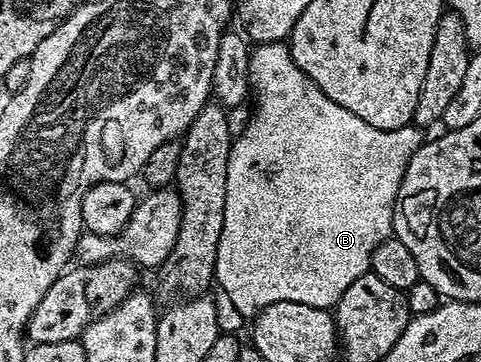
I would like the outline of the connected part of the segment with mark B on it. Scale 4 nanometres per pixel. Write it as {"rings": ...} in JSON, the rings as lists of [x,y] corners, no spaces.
{"rings":[[[286,41],[281,42],[261,42],[251,50],[251,63],[249,64],[250,89],[253,91],[253,102],[255,98],[255,115],[247,122],[247,127],[243,131],[238,131],[237,137],[231,143],[231,151],[229,152],[229,164],[227,165],[227,179],[225,180],[225,224],[221,232],[221,240],[217,244],[217,264],[215,265],[215,281],[214,285],[218,289],[229,296],[233,300],[234,307],[244,316],[254,316],[262,312],[265,308],[269,308],[269,304],[281,304],[282,302],[292,302],[293,304],[309,304],[313,308],[321,308],[322,310],[331,310],[339,303],[341,296],[345,292],[345,288],[349,288],[349,284],[353,284],[353,280],[357,280],[357,276],[368,273],[371,269],[371,253],[373,248],[377,248],[377,244],[381,244],[385,239],[392,237],[393,234],[393,212],[395,211],[395,201],[397,200],[397,192],[401,188],[401,180],[405,176],[405,168],[409,168],[409,160],[413,156],[413,152],[418,146],[422,146],[425,141],[424,131],[420,127],[412,124],[410,126],[402,126],[396,130],[382,130],[381,128],[373,128],[373,124],[365,124],[365,120],[361,120],[361,116],[353,116],[353,112],[341,108],[341,104],[333,104],[333,100],[329,100],[329,96],[325,96],[325,92],[321,92],[321,88],[317,88],[317,84],[313,84],[313,80],[309,80],[309,76],[305,76],[305,72],[301,72],[301,68],[297,68],[297,64],[291,55],[290,45]]]}

